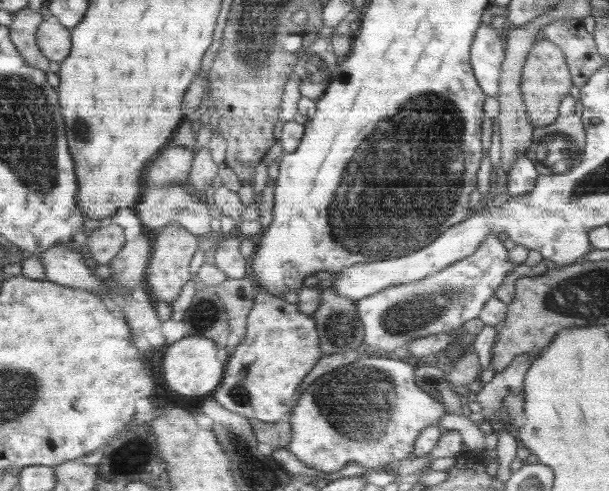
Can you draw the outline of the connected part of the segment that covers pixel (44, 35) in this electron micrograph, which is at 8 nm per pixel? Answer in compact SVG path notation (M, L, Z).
M46 19L40 26L38 43L51 61L62 64L73 50L73 30L61 22L53 23Z

